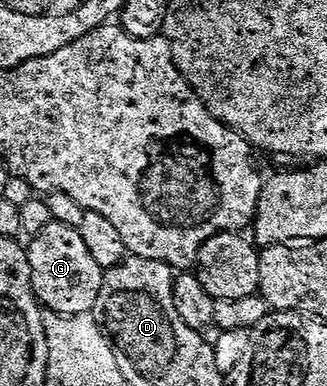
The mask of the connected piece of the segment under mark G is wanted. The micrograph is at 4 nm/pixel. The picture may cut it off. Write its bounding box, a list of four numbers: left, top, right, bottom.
[28,222,105,318]

